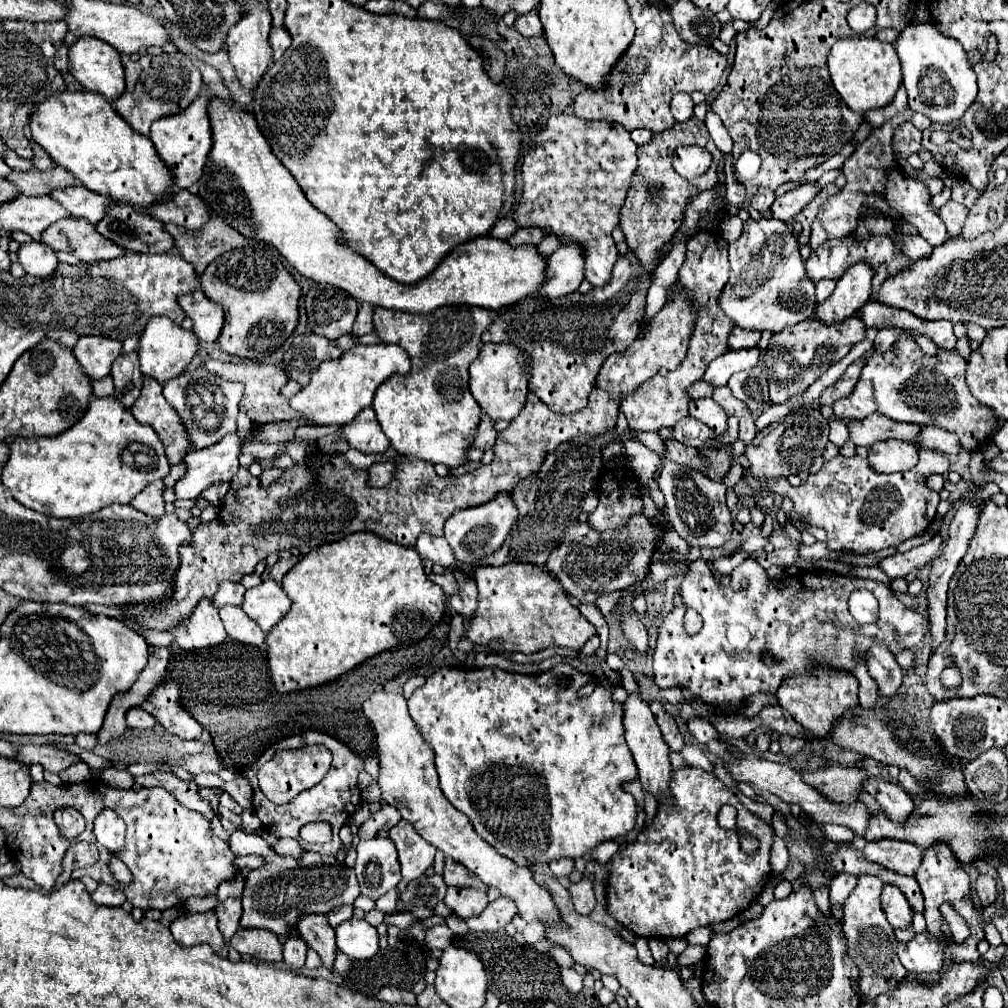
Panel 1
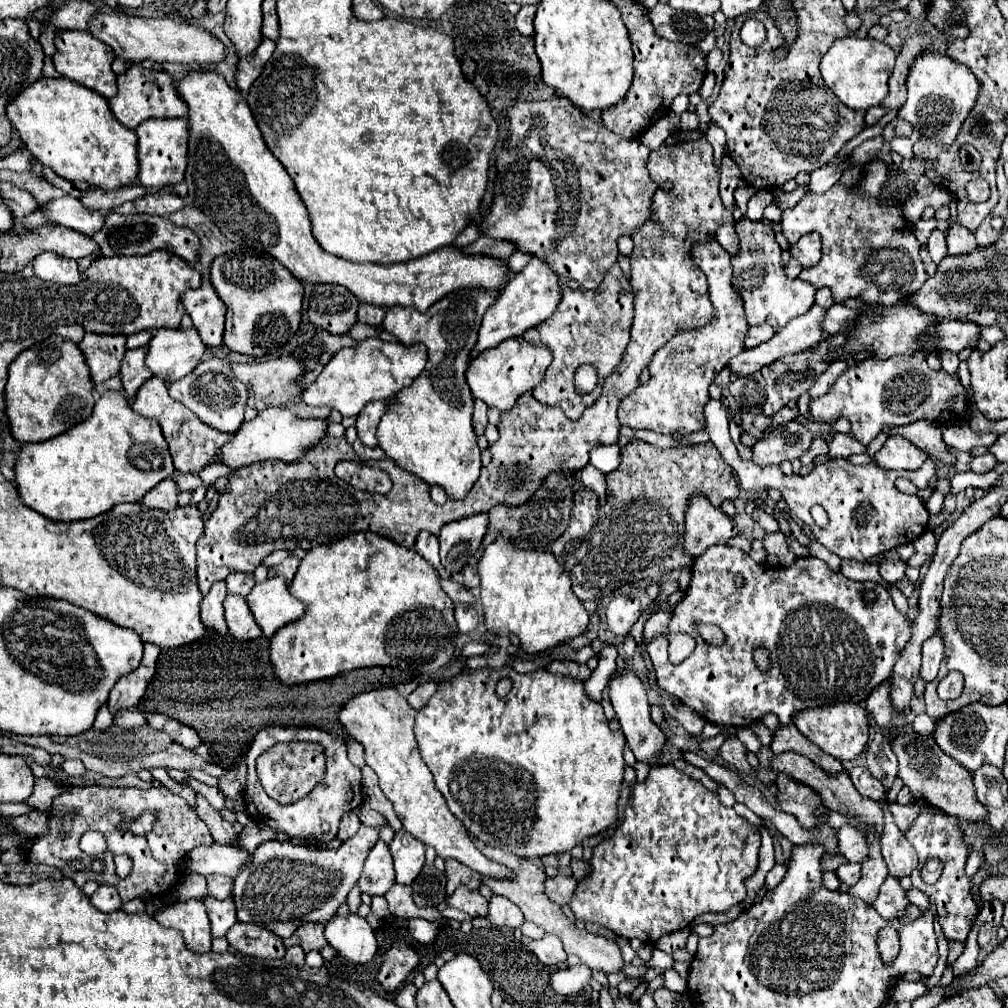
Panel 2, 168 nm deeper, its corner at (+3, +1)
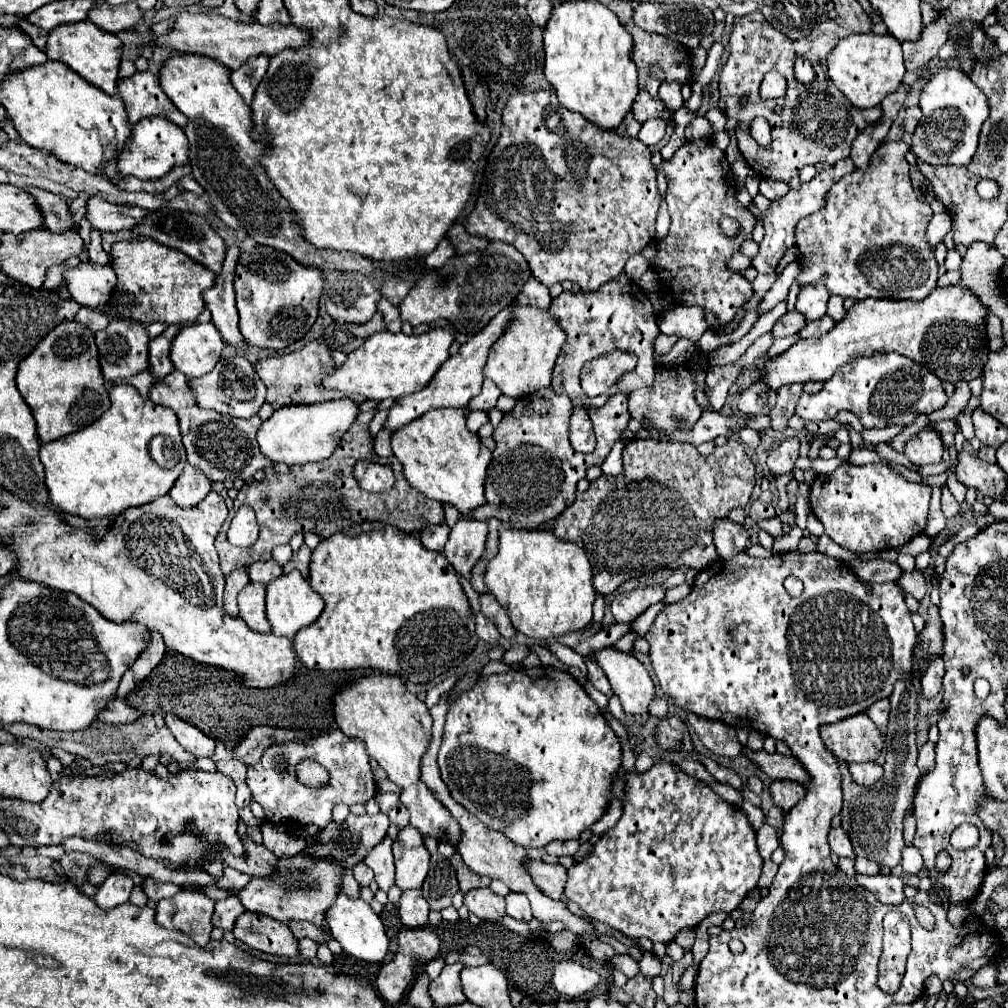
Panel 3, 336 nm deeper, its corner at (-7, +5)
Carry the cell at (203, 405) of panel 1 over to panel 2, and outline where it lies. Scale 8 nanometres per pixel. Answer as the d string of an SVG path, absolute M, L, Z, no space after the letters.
M223 358L203 360L191 374L169 384L169 396L193 410L205 424L223 432L237 432L243 424L243 412L249 398L247 388L233 376L231 366Z

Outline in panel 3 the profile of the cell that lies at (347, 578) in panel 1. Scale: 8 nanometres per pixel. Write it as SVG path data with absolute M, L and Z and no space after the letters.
M363 524L321 540L313 550L309 584L325 600L321 616L293 638L293 650L309 670L375 668L425 684L461 664L479 640L467 596L445 556L423 548L417 536L401 534L387 524Z

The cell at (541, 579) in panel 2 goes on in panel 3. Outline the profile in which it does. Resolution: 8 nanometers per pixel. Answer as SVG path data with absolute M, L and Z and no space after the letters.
M499 528L499 554L489 562L485 584L497 602L507 610L517 632L535 640L555 640L569 632L585 630L593 620L593 602L597 592L591 584L591 566L585 552L577 544L567 544L551 532Z

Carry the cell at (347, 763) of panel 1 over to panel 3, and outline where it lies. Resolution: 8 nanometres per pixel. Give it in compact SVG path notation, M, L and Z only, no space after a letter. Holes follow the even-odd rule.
M341 730L321 732L317 736L311 736L309 740L291 740L285 744L273 744L265 750L263 758L255 766L255 770L247 770L247 786L251 788L253 800L259 802L265 810L265 816L273 824L289 824L289 822L301 822L301 824L313 824L317 828L325 828L333 818L333 806L337 804L365 804L375 796L375 780L369 766L369 756L365 752L365 746L361 740L353 740L351 736L343 734ZM279 754L291 754L291 762L285 764L285 770L275 770L273 758ZM311 758L319 762L329 772L329 782L321 788L305 786L297 780L295 766Z

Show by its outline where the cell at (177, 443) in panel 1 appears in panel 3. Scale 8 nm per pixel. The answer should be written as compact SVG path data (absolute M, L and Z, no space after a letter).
M175 370L163 380L157 380L149 390L149 398L155 404L167 406L177 414L181 436L183 436L183 446L187 450L187 462L199 468L209 480L213 482L223 482L225 478L227 480L235 480L235 478L249 480L259 468L265 468L271 464L259 452L259 446L255 440L255 434L261 426L261 418L253 416L249 420L241 420L241 418L223 416L219 412L199 408L187 388L187 378L181 372Z

